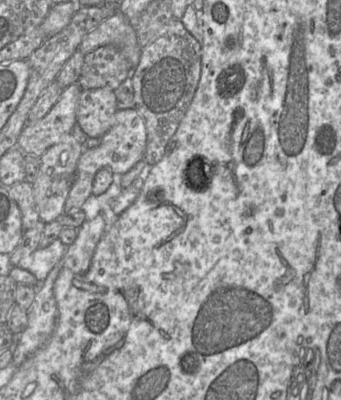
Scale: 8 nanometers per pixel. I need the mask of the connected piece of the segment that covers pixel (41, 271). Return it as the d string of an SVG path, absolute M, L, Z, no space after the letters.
M58 238L49 246L39 247L30 256L23 258L17 267L30 271L38 282L43 282L51 269L63 258L66 247Z

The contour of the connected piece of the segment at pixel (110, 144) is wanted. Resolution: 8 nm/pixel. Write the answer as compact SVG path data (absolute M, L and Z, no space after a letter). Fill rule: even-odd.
M135 108L117 110L109 130L102 136L100 145L85 148L78 160L75 180L64 205L64 214L81 209L85 201L92 195L92 185L96 173L108 168L113 174L125 174L139 161L144 159L147 140L147 129L143 117Z

